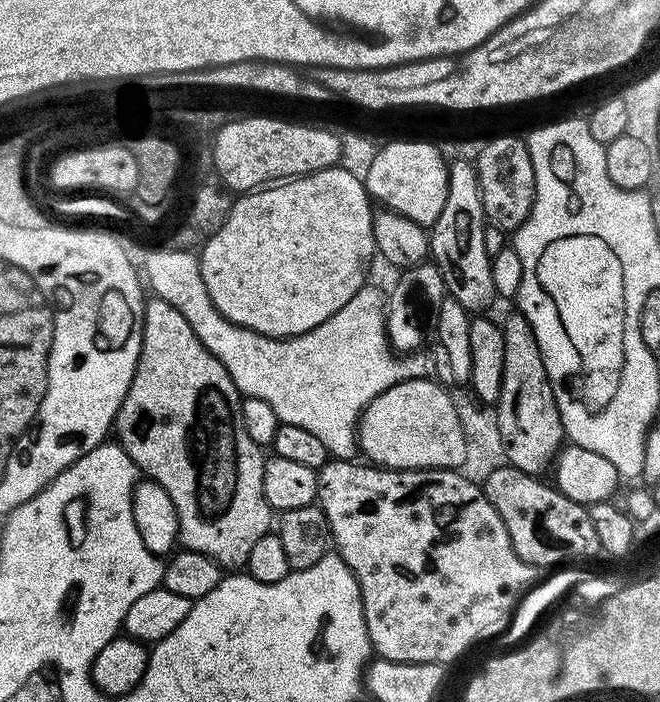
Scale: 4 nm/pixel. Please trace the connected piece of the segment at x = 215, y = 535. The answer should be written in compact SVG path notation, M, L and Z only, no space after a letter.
M152 298L145 303L142 350L136 363L134 378L124 396L122 406L116 411L114 436L118 443L124 447L126 454L130 454L130 458L136 463L137 469L147 479L158 482L158 486L162 486L162 490L166 490L166 494L170 494L170 502L174 502L174 510L178 516L179 543L187 551L206 554L212 561L219 564L221 569L243 569L250 558L250 549L258 543L258 538L269 535L274 524L272 507L266 502L266 494L262 490L262 474L264 473L266 456L265 453L260 453L263 452L261 445L256 444L254 438L250 438L250 434L246 434L244 400L238 386L234 386L226 366L222 366L222 362L218 362L218 358L214 358L214 354L210 354L210 350L206 350L206 346L198 338L198 334L194 334L194 330L190 330L190 322L186 322L186 318L182 318L182 314L178 314L178 310L174 310L174 306L170 306L170 302L165 300Z

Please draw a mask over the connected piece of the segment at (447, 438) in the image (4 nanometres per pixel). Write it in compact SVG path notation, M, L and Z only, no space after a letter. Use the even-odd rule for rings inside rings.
M432 378L423 380L403 380L394 386L390 386L386 390L382 390L382 394L378 394L378 398L374 398L364 408L363 414L360 415L358 425L358 448L362 453L363 459L371 462L384 469L455 469L460 470L463 466L463 458L466 457L466 435L463 434L462 425L458 420L458 413L451 402L450 391L445 385L437 382Z

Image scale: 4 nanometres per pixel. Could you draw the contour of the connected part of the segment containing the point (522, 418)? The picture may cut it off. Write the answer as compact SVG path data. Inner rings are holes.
M515 311L502 320L506 338L506 366L502 368L502 394L494 409L508 463L526 474L539 477L544 474L540 472L553 467L565 443L564 423L560 417L560 401L546 374L533 321L529 317L527 320L523 311Z

